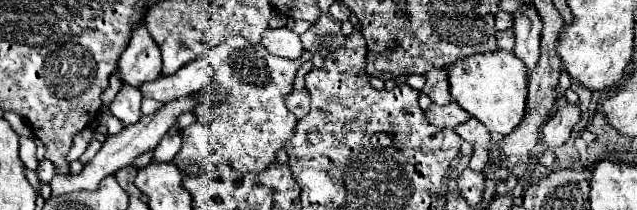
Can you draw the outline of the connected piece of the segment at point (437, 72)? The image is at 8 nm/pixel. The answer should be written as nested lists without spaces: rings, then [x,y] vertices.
[[[431,69],[429,73],[425,73],[425,87],[421,91],[425,95],[429,95],[435,105],[451,103],[449,83],[447,83],[447,77],[445,77],[445,69]]]

